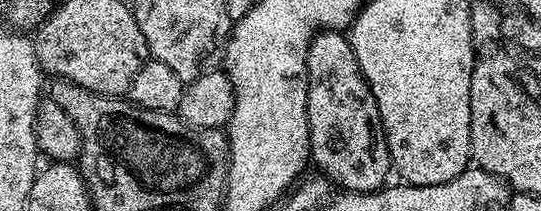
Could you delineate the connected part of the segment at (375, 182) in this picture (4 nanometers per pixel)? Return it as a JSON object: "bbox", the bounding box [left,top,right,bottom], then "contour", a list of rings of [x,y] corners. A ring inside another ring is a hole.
{"bbox":[307,31,391,193],"contour":[[[318,31],[314,35],[309,52],[307,53],[307,73],[309,74],[309,92],[307,93],[307,117],[309,118],[309,153],[312,166],[317,166],[322,176],[328,179],[330,184],[339,186],[349,193],[364,193],[366,191],[376,191],[386,186],[388,175],[391,175],[391,164],[389,162],[389,146],[387,137],[383,129],[383,121],[379,117],[379,105],[375,105],[375,97],[359,69],[359,61],[355,61],[355,53],[351,49],[348,38],[339,31]]]}

